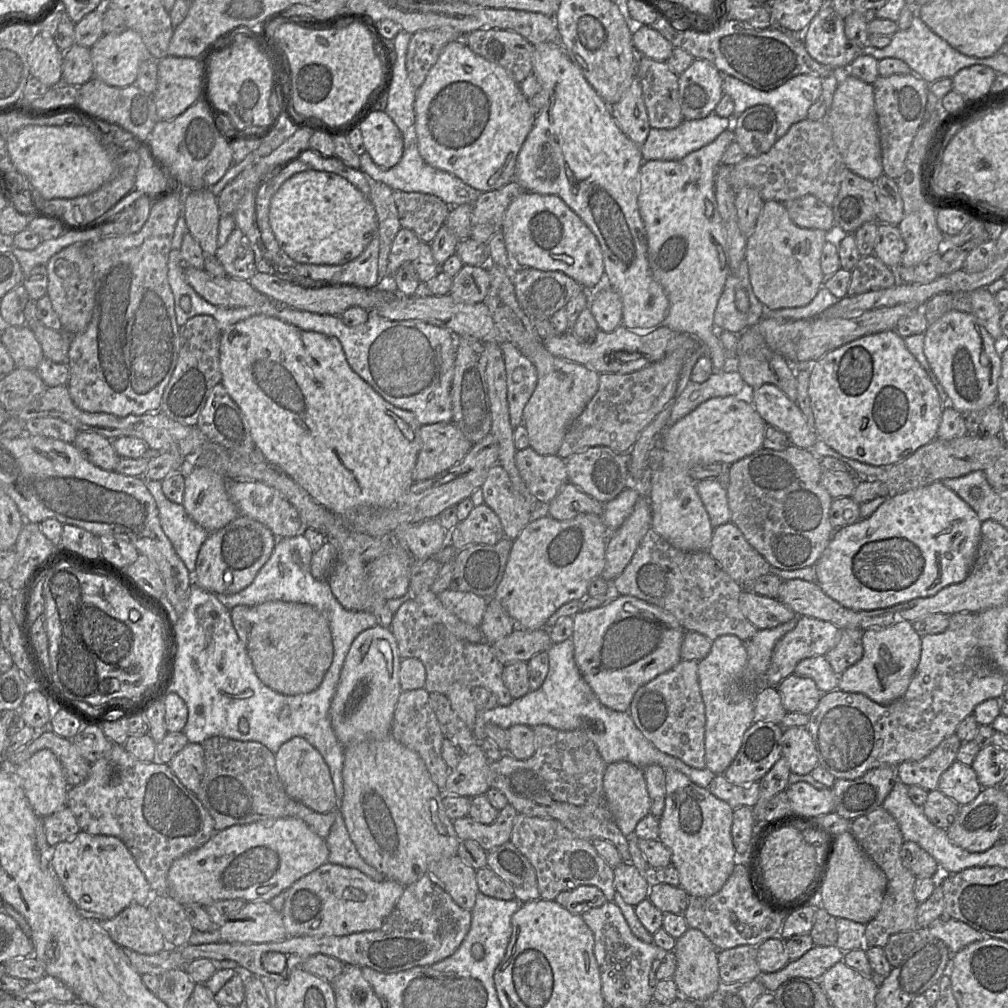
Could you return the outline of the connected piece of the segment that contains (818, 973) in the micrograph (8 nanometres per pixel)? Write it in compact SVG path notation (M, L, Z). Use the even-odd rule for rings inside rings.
M813 946L802 957L790 961L783 969L762 973L758 979L767 992L775 992L783 983L793 978L819 980L827 970L843 960L844 953L837 946Z

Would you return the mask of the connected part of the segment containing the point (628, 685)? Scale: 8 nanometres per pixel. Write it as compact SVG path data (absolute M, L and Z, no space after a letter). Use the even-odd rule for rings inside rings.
M617 596L608 604L573 616L574 660L585 681L600 702L619 712L629 710L635 692L656 676L675 667L681 660L685 629L670 612L633 596Z

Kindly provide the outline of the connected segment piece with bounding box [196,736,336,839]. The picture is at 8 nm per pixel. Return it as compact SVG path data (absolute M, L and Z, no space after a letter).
M213 736L201 745L205 772L196 797L212 817L216 832L233 825L292 817L304 821L321 838L328 837L335 812L318 813L289 797L276 771L275 755L263 744Z

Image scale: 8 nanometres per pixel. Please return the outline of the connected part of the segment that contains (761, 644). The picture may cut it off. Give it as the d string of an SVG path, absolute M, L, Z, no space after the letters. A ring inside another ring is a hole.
M796 616L774 628L760 629L754 636L744 641L748 654L748 664L753 671L758 674L766 673L776 643L797 625L799 617Z

